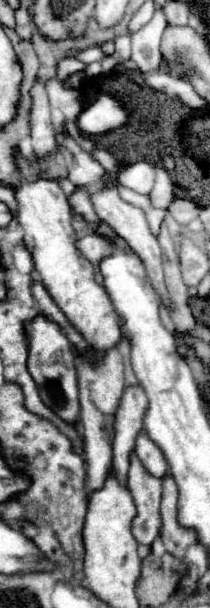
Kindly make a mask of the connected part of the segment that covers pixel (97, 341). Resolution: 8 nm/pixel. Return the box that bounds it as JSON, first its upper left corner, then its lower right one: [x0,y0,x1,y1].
[17,179,121,351]

